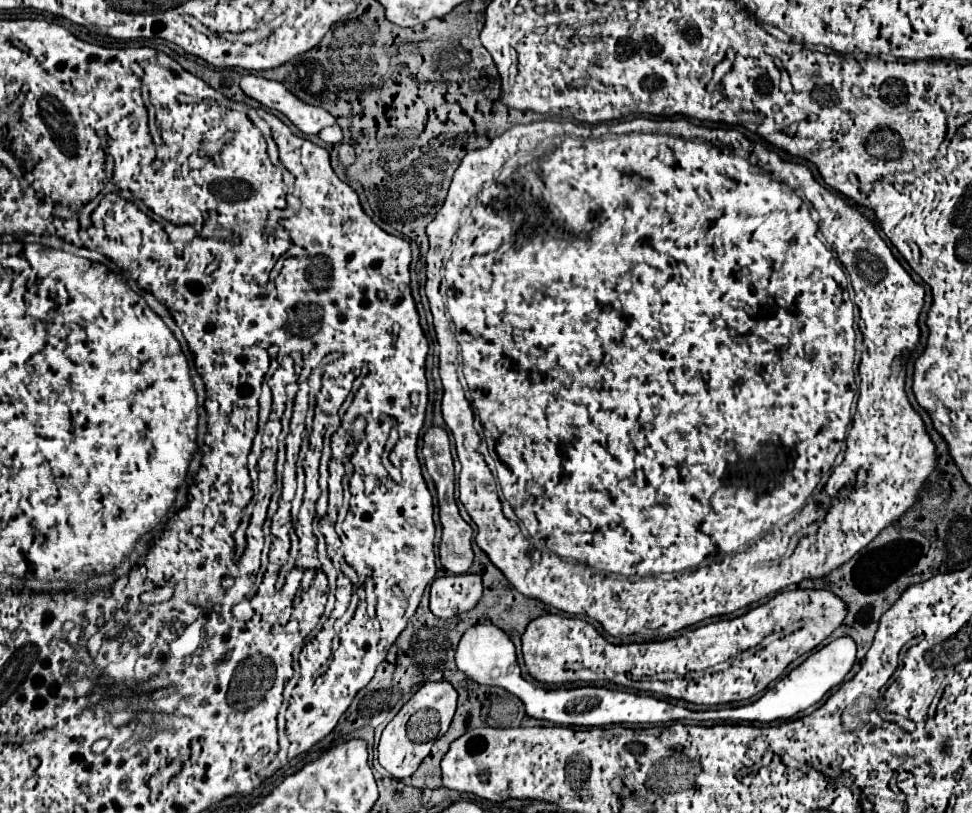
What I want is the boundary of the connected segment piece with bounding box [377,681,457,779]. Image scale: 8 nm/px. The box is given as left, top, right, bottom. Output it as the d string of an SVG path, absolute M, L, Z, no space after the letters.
M435 681L425 683L393 717L393 721L383 729L381 741L379 741L379 763L385 771L389 771L393 777L403 779L411 777L417 767L421 765L423 757L429 755L433 743L443 737L449 729L449 723L455 715L457 707L457 691L447 681Z

